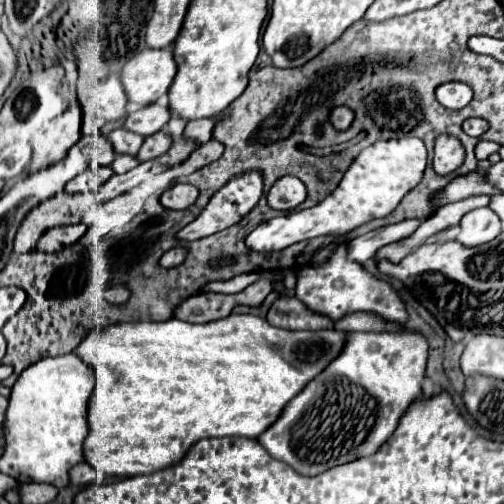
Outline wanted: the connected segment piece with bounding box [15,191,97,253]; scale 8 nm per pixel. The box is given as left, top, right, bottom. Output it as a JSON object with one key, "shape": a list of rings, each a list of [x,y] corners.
{"shape":[[[59,193],[49,201],[37,205],[21,223],[15,237],[15,251],[29,253],[35,249],[39,237],[59,225],[75,225],[83,221],[85,211],[97,201],[95,193]]]}

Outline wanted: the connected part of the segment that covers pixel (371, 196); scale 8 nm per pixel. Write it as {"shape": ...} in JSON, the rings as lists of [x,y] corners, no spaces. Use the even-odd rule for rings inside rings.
{"shape":[[[389,139],[377,141],[371,147],[363,149],[351,167],[345,171],[337,189],[319,205],[307,211],[287,213],[271,221],[261,223],[245,239],[247,248],[268,253],[309,240],[319,235],[343,235],[375,217],[389,215],[399,201],[421,183],[423,171],[427,165],[427,149],[421,139]]]}

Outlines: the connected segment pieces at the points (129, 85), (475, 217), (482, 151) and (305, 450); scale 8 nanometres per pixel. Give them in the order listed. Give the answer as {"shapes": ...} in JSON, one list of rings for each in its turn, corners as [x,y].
{"shapes":[[[[145,49],[131,57],[121,71],[127,99],[139,107],[157,103],[171,87],[177,65],[167,49]]],[[[489,207],[469,211],[467,215],[463,215],[459,227],[461,231],[455,241],[467,247],[493,241],[501,233],[501,221]]],[[[479,141],[477,147],[475,147],[475,155],[477,159],[487,159],[491,153],[499,151],[499,145],[493,143],[493,141]]],[[[349,333],[343,353],[285,407],[279,421],[259,437],[259,443],[275,459],[285,461],[299,475],[307,477],[319,475],[327,469],[333,469],[335,465],[369,457],[389,441],[391,433],[395,433],[393,429],[399,425],[399,417],[421,395],[425,363],[427,341],[419,333]]]]}

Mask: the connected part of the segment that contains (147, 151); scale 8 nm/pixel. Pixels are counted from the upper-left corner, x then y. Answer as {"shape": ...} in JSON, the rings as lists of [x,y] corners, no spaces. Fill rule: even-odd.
{"shape":[[[159,131],[159,133],[155,133],[155,135],[151,135],[149,139],[143,141],[143,145],[141,145],[141,149],[135,157],[141,163],[149,161],[149,159],[155,159],[155,157],[163,155],[169,149],[169,145],[171,145],[171,137],[165,131]]]}

